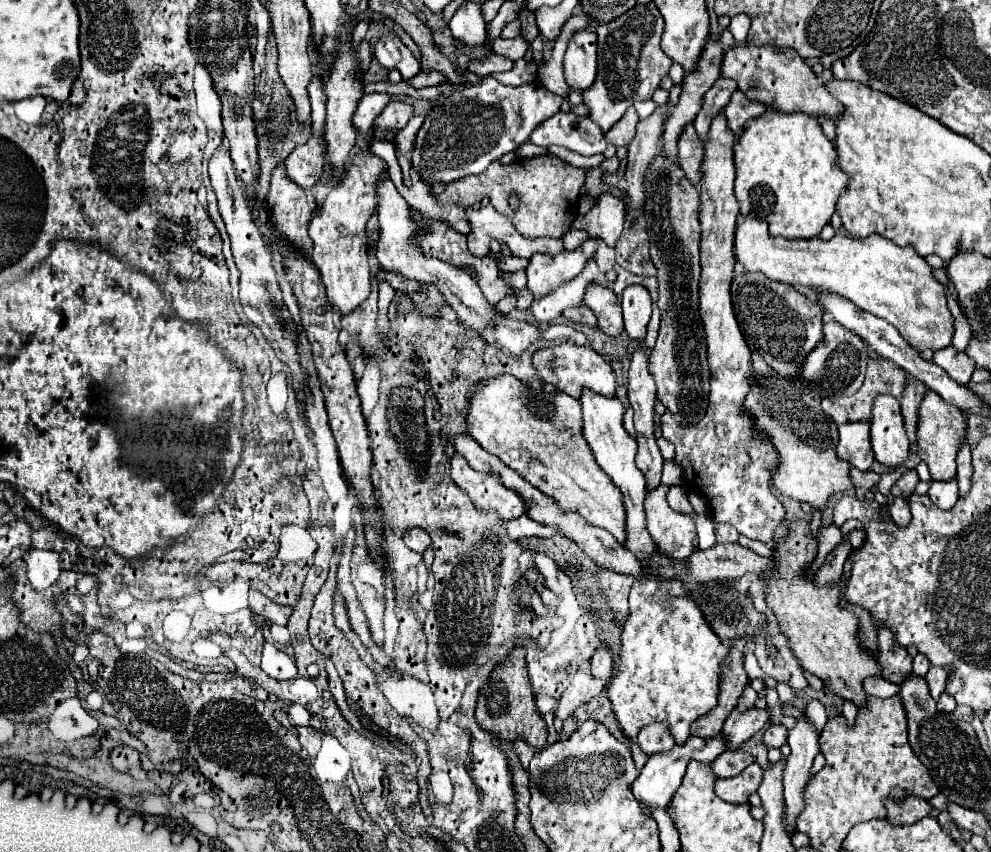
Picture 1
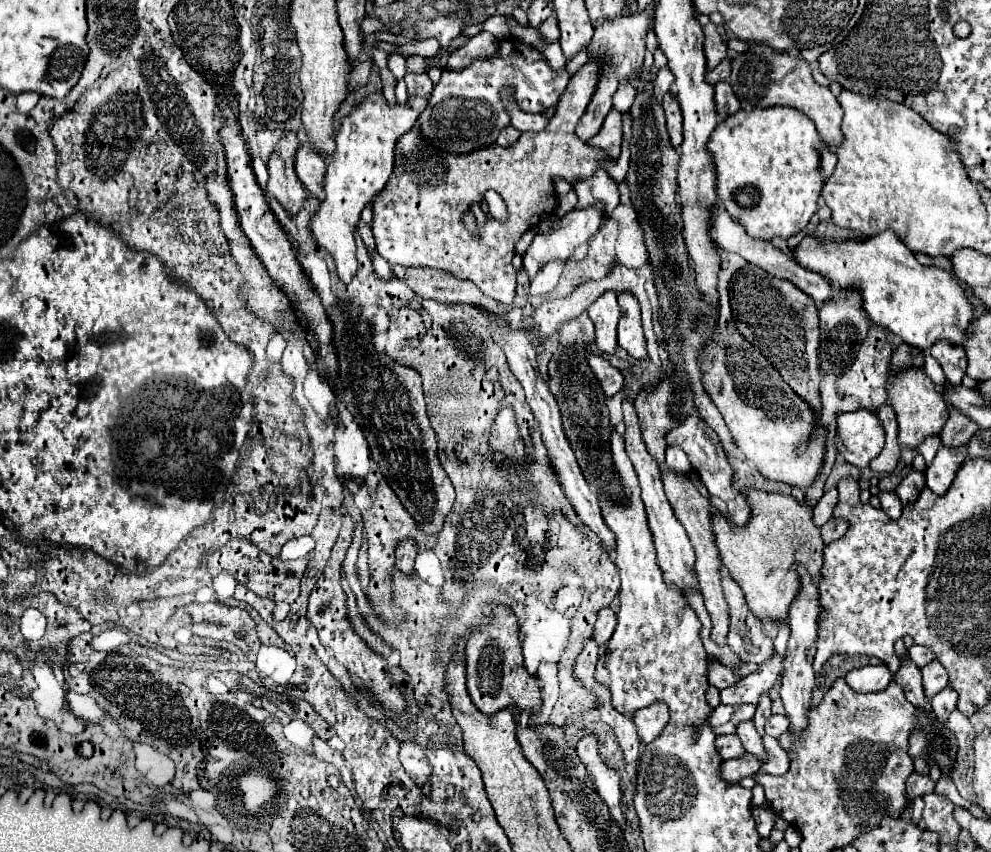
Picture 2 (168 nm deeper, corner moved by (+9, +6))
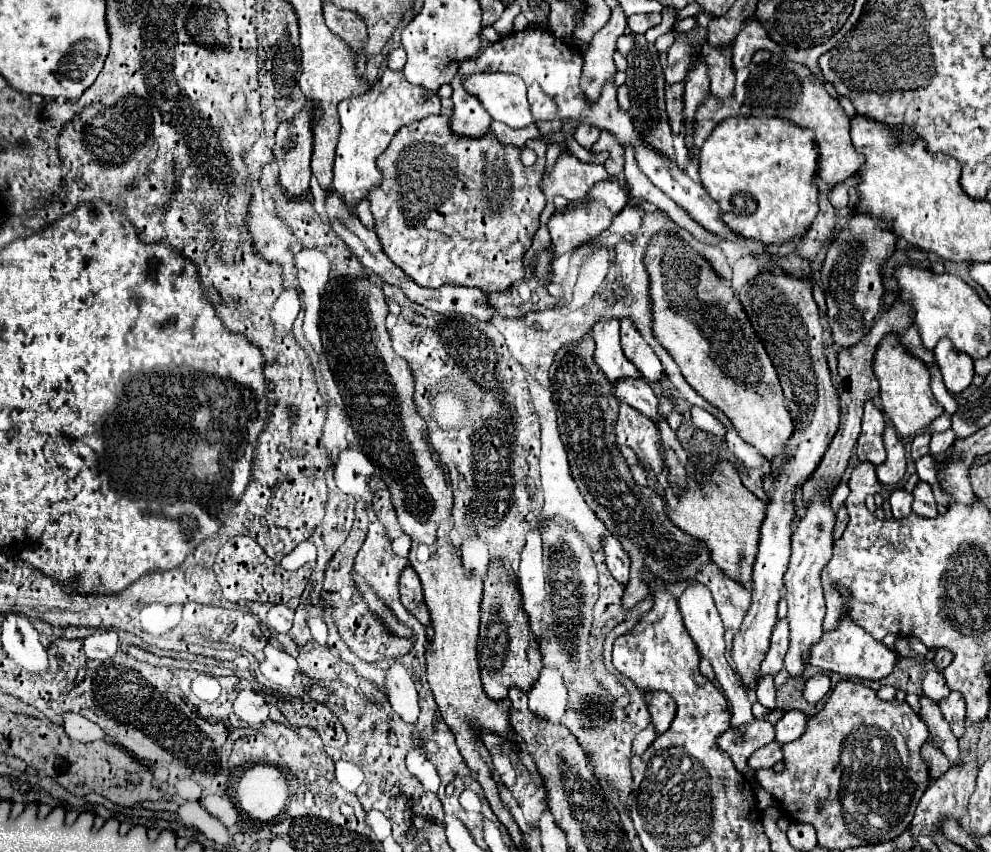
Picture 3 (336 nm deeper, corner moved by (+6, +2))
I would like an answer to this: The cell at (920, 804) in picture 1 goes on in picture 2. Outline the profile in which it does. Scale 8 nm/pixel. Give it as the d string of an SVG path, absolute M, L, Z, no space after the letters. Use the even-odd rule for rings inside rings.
M913 772L909 776L909 780L907 780L907 798L913 800L917 796L929 794L933 788L935 788L935 782L929 776L923 776L919 772Z

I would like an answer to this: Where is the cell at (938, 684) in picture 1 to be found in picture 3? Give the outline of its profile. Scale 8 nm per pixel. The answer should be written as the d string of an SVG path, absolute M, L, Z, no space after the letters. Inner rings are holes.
M938 670L926 672L922 688L924 688L924 694L930 696L930 698L934 698L934 700L942 700L942 698L946 698L950 694L950 688L946 686L944 674L938 672Z

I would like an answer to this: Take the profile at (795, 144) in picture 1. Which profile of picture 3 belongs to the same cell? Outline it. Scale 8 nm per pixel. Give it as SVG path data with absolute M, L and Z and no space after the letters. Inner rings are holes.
M736 116L714 128L700 150L700 178L720 204L724 224L744 238L784 244L800 238L818 212L814 132L782 118Z

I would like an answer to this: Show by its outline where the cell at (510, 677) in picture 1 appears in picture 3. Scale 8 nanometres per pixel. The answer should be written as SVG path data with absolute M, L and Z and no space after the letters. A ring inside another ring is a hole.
M492 562L488 576L484 580L484 598L482 598L482 620L480 620L480 638L478 638L478 666L484 692L492 700L508 698L510 688L528 692L540 676L542 656L536 646L536 640L530 632L528 618L522 610L522 598L518 588L510 582L502 562Z

